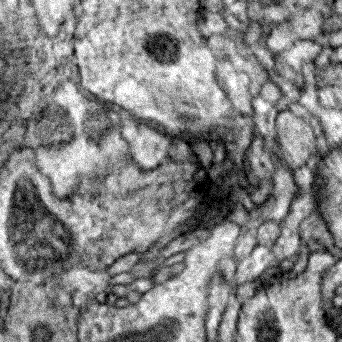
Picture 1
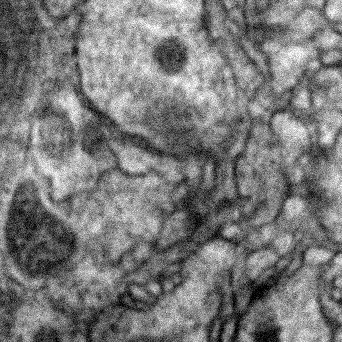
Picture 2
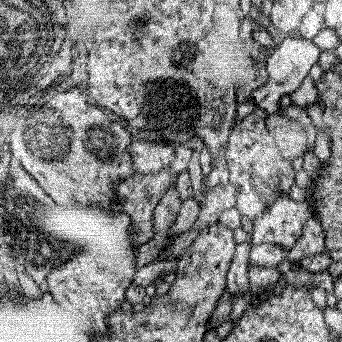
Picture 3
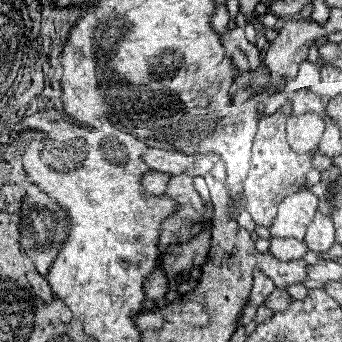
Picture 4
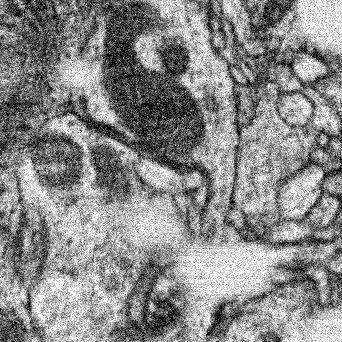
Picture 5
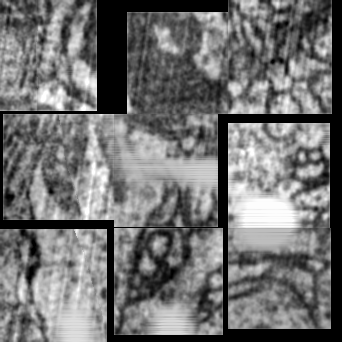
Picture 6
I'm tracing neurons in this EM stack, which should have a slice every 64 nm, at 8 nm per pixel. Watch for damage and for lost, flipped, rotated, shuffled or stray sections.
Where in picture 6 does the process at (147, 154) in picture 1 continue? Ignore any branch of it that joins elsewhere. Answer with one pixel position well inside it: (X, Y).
(150, 147)

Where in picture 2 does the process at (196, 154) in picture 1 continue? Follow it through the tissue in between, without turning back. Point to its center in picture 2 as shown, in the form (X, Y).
(194, 166)

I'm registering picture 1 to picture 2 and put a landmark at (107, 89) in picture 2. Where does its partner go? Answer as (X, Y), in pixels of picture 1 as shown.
(109, 81)

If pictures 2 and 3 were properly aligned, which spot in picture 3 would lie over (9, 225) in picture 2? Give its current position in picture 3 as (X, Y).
(11, 217)

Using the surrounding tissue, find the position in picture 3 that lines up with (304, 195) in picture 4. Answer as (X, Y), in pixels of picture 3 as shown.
(298, 202)

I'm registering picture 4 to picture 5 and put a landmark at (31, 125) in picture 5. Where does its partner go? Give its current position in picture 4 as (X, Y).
(11, 121)

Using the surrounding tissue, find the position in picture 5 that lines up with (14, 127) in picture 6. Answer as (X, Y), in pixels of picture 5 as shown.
(5, 130)

